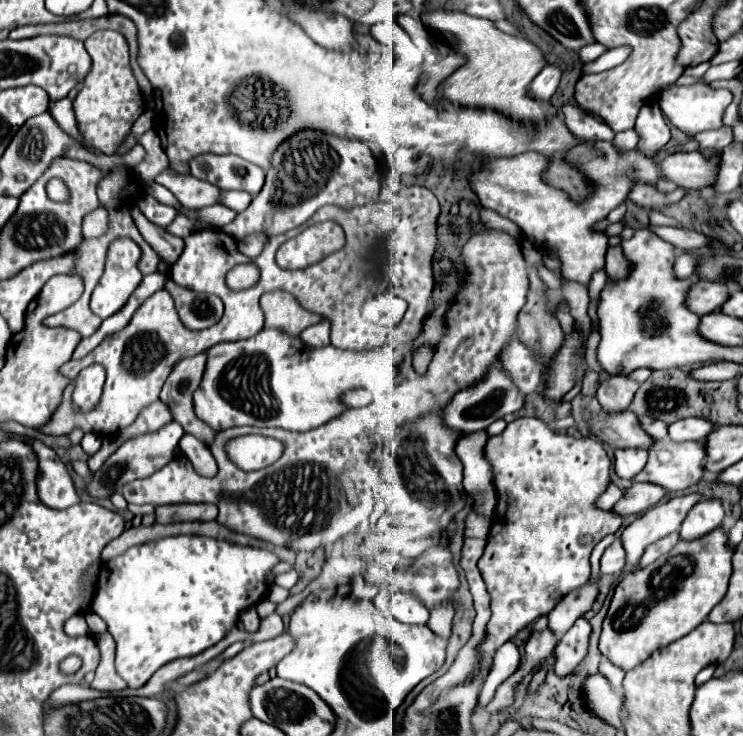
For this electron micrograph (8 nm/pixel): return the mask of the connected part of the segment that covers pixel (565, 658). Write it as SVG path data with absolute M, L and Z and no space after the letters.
M584 617L576 619L572 629L562 637L562 641L556 647L556 665L554 671L558 677L572 675L576 667L586 659L588 655L588 641L592 635L592 627Z

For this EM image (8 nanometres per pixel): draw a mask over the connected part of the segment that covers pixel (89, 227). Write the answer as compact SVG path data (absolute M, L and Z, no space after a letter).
M98 207L84 217L82 235L84 237L98 237L106 231L106 225L108 225L108 213L102 207Z

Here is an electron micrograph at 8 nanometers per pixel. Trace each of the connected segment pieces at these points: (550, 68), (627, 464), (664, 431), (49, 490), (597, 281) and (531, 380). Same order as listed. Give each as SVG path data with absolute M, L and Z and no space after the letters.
M546 65L546 69L542 69L540 75L532 81L530 93L540 101L548 101L554 95L560 79L562 79L562 69L558 65Z
M620 449L614 453L614 471L622 479L634 479L640 469L648 463L648 453L644 449Z
M638 417L642 429L654 437L654 439L664 439L668 435L668 425L664 425L664 421L656 421L654 417Z
M34 441L32 449L40 461L38 495L42 503L46 503L52 509L68 509L72 505L78 505L80 495L76 491L76 485L66 465L54 453L54 449L44 445L42 441Z
M605 268L595 272L592 275L591 281L588 285L589 298L590 302L588 305L588 316L591 318L592 323L598 321L598 316L596 313L600 292L604 288L606 283L607 276L605 272Z
M518 339L510 341L508 349L502 353L502 365L504 369L514 377L516 385L524 393L534 393L540 385L540 363L534 359L530 349L522 345Z

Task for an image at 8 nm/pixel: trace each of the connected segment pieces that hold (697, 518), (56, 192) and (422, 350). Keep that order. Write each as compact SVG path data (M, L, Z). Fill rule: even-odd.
M702 499L684 519L682 529L680 529L680 537L684 541L694 541L700 539L704 535L708 535L710 531L722 527L724 521L724 509L722 503L718 499Z
M54 178L48 183L46 191L53 201L68 201L68 197L70 197L65 183L58 178Z
M420 345L420 347L414 351L414 369L416 369L416 373L424 373L426 367L430 365L432 357L434 357L434 347L430 347L430 345Z

